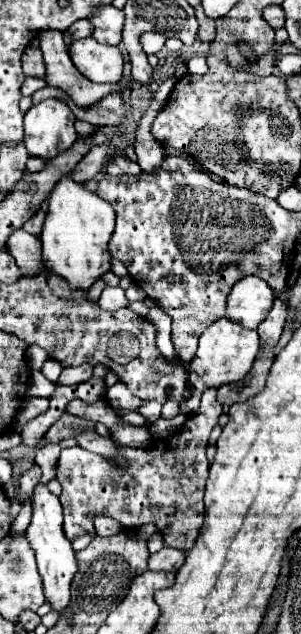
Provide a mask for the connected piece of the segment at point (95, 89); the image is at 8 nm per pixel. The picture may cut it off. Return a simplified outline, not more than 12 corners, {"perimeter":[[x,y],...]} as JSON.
{"perimeter":[[59,30],[41,34],[45,82],[79,106],[121,92],[131,77],[124,64],[117,84],[93,84],[71,62]]}

